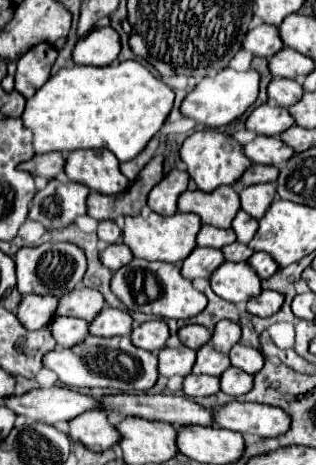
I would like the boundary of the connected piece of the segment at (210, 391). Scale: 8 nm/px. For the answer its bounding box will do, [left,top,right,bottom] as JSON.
[182,375,220,397]

